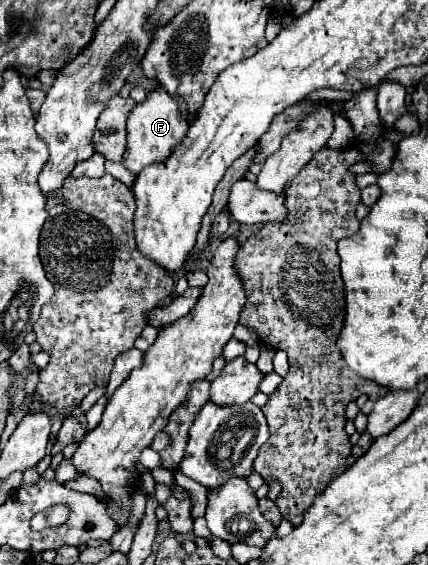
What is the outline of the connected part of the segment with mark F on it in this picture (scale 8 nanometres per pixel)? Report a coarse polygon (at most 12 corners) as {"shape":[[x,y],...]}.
{"shape":[[157,86],[127,118],[123,166],[165,160],[189,130],[187,106]]}

